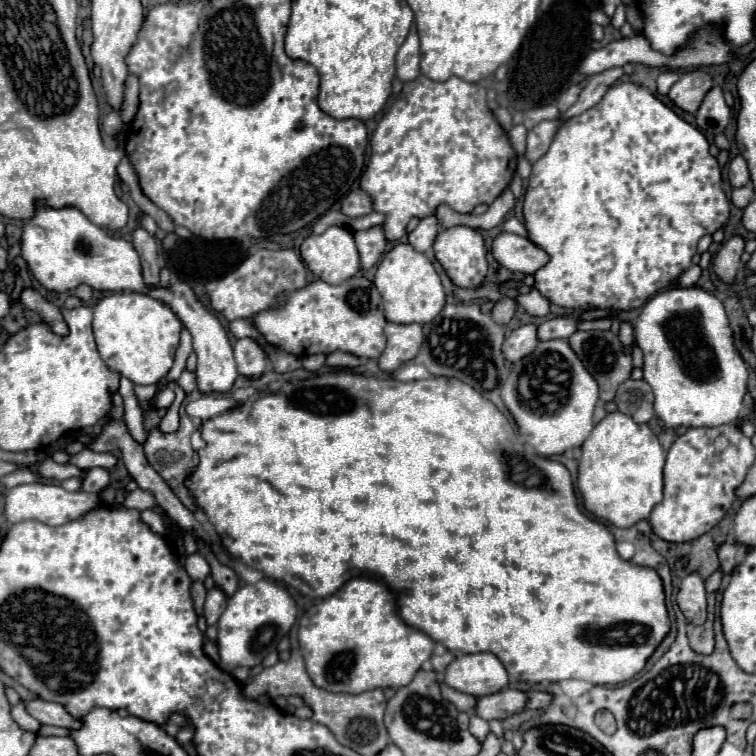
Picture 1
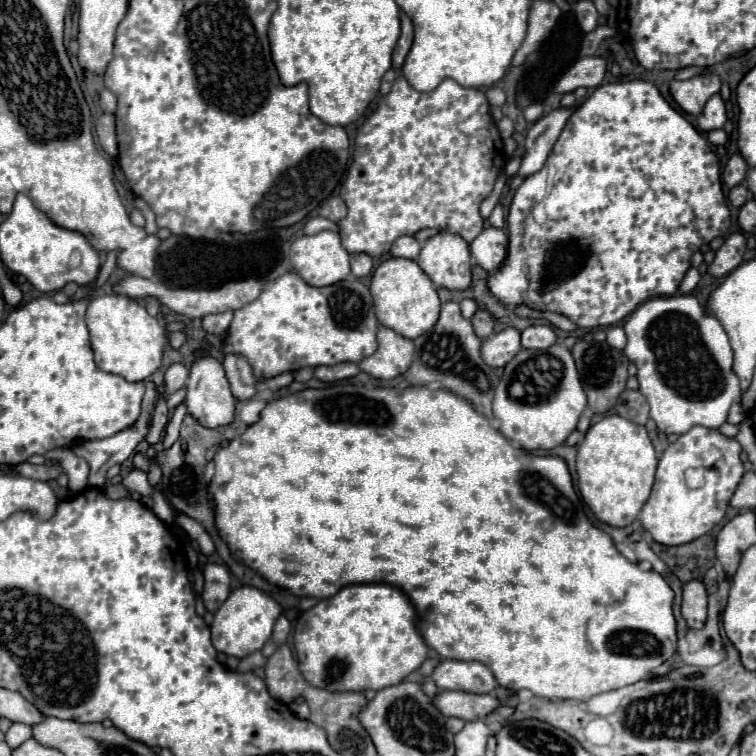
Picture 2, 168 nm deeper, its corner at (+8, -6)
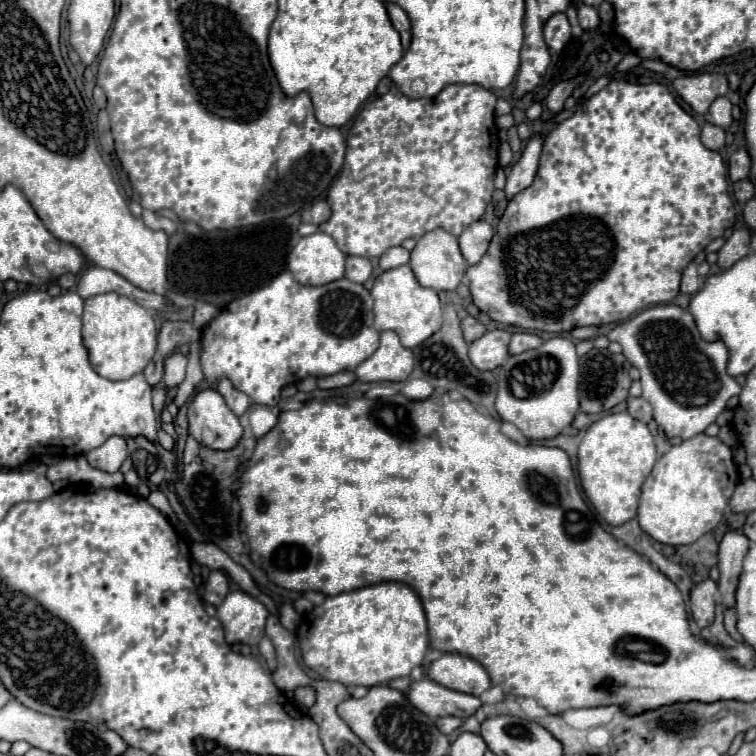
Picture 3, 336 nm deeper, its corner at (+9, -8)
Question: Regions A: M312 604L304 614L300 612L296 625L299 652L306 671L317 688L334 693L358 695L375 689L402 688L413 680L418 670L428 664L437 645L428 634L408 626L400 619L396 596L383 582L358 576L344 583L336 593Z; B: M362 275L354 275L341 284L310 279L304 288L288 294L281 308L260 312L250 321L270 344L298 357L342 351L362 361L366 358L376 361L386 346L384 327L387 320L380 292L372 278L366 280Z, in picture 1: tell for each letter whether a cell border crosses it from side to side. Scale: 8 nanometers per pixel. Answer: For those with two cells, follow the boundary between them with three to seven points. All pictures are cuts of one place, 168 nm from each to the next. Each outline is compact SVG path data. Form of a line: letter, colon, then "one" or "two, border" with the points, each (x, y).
A: one
B: one

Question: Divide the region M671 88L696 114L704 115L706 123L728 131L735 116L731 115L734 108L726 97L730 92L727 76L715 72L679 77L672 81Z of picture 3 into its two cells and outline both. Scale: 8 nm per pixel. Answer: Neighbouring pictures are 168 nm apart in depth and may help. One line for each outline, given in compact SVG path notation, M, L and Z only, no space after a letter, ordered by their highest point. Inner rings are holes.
M718 72L679 77L672 81L671 88L698 115L706 114L712 102L730 92L727 76Z
M720 96L712 102L711 107L704 114L706 123L720 126L725 131L728 131L732 121L735 119L735 116L731 115L731 111L734 111L734 108L729 100L726 96Z

